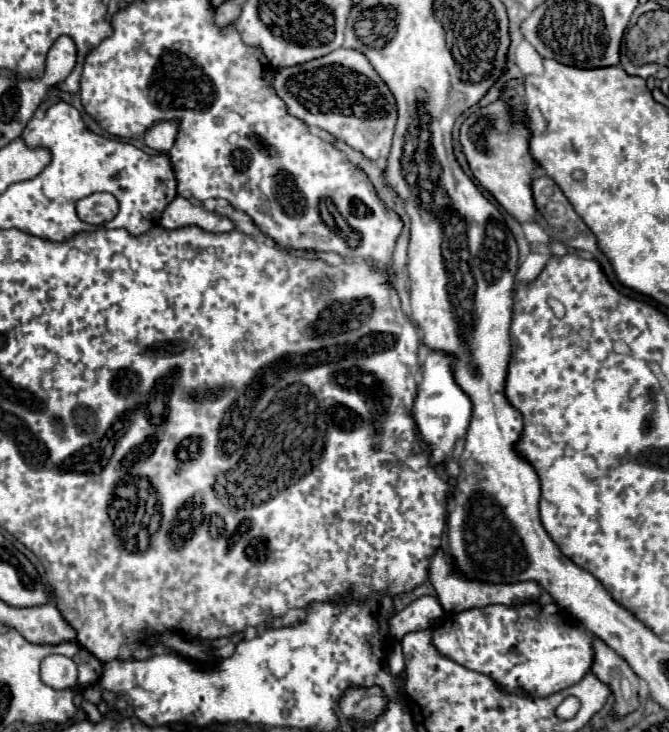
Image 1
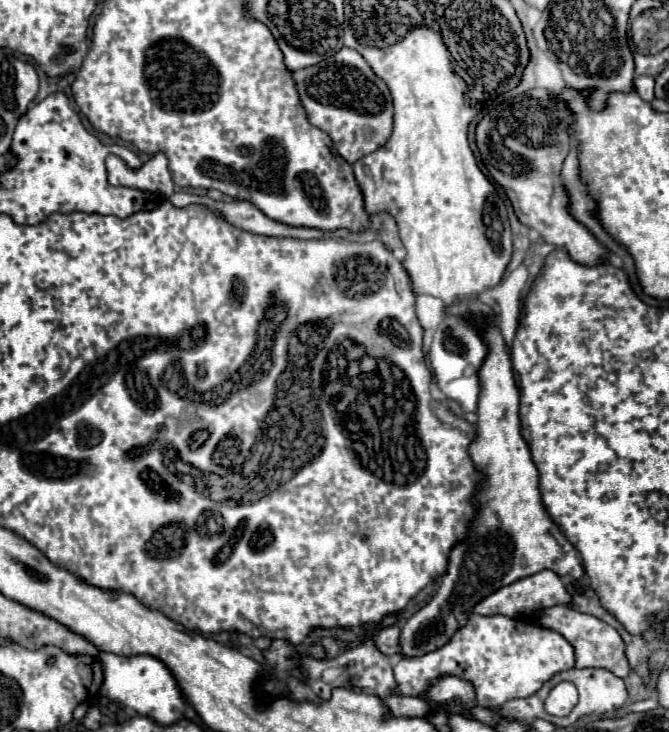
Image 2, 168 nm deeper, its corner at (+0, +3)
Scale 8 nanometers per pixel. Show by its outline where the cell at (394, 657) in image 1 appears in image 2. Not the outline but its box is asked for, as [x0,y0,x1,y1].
[393,615,575,711]

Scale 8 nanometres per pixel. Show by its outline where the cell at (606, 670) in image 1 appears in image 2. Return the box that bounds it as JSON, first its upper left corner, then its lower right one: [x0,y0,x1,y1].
[533,605,629,677]

